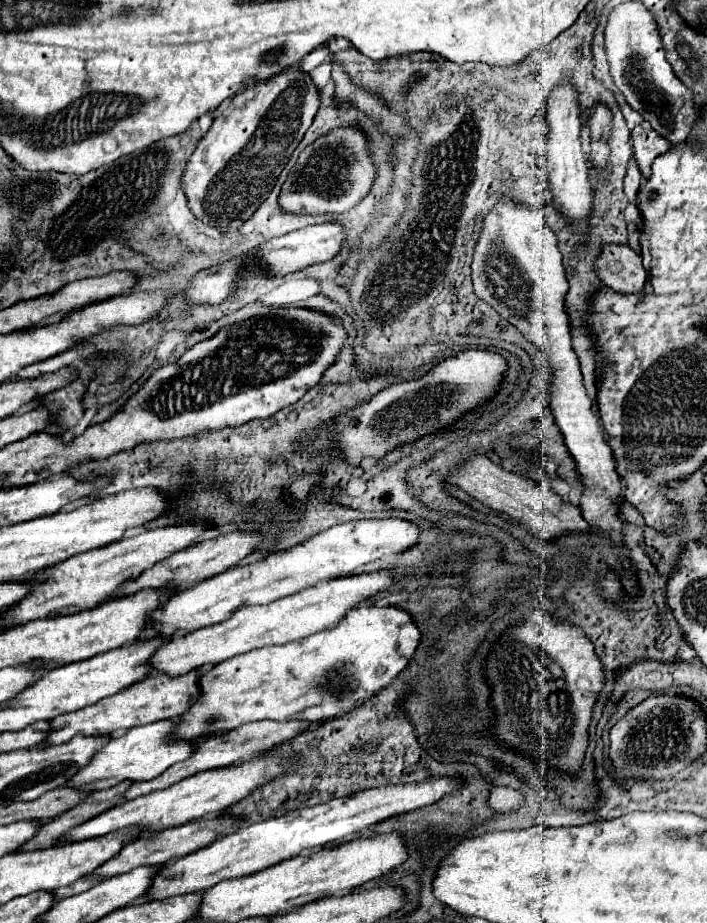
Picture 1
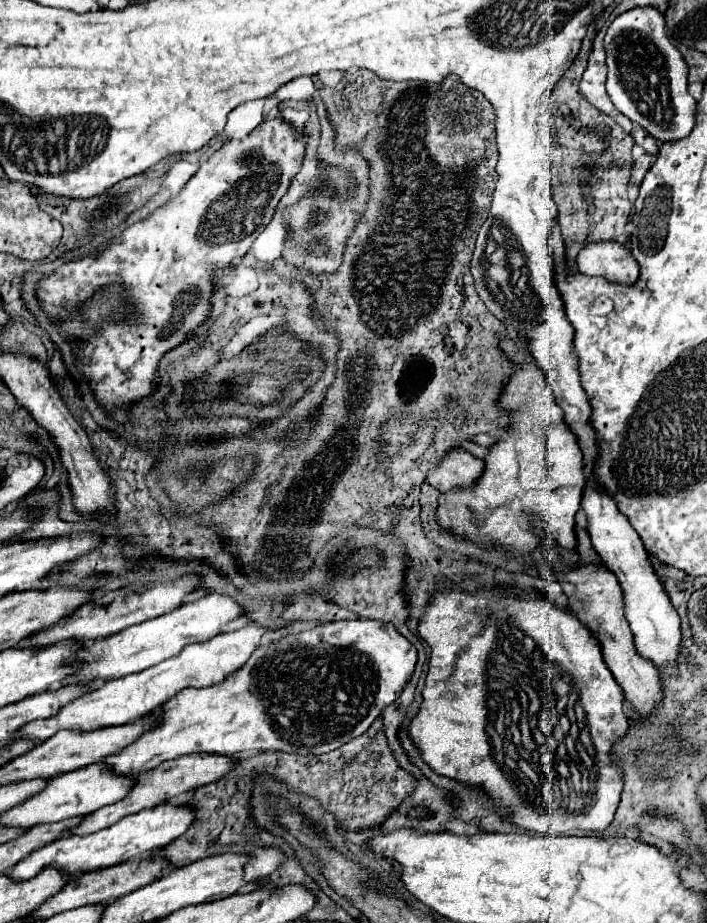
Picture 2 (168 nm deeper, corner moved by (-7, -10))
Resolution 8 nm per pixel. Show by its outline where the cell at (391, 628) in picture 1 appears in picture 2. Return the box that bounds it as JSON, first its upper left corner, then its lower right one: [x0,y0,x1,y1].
[103,618,417,774]

